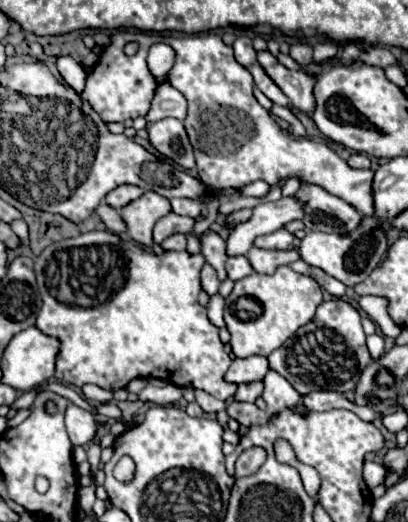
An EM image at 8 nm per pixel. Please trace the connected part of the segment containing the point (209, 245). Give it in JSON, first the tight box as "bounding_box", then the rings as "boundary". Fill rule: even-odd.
{"bounding_box":[202,231,226,281],"boundary":[[[204,231],[202,237],[202,255],[206,257],[206,261],[218,271],[220,281],[226,279],[226,271],[224,271],[224,261],[226,261],[226,243],[224,239],[216,233],[216,231]]]}

